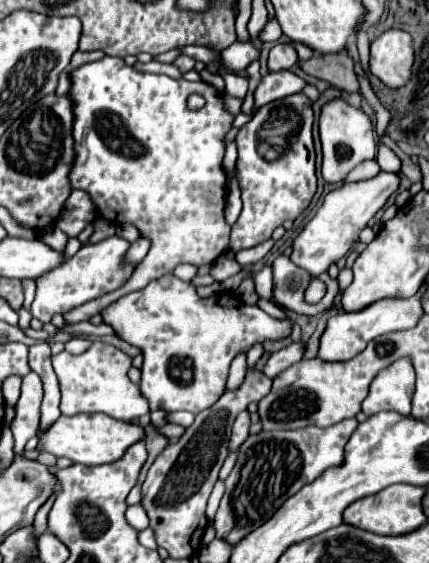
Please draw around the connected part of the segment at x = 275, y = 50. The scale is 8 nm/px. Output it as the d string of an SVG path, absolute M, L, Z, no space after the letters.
M277 44L277 46L271 48L269 62L267 62L269 72L289 70L295 64L297 64L297 52L295 52L293 44Z

